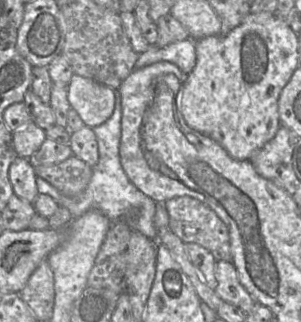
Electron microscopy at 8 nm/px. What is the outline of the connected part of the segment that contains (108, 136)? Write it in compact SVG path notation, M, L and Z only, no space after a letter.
M116 91L114 112L106 122L93 128L98 143L99 158L96 165L91 167L92 177L83 192L79 195L68 197L60 193L50 183L38 177L36 179L37 190L39 194L48 195L59 206L67 208L73 219L80 217L89 210L99 210L111 221L127 221L134 230L149 239L156 240L157 230L154 225L156 202L134 186L121 165L119 154L121 117L121 100L119 93Z

